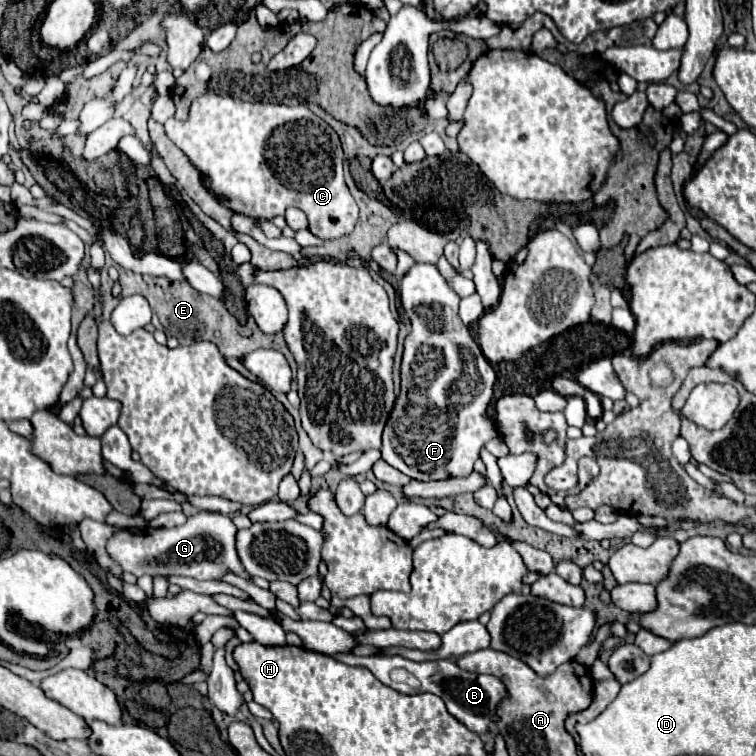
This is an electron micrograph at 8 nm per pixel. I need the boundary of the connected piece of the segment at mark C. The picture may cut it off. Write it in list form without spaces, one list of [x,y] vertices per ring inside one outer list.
[[[209,92],[194,100],[186,122],[170,118],[164,128],[168,138],[188,154],[190,162],[198,166],[198,170],[204,172],[202,176],[210,178],[212,194],[234,212],[256,220],[272,220],[274,216],[284,214],[288,206],[296,206],[306,212],[310,232],[322,240],[342,238],[354,230],[358,206],[344,182],[342,146],[338,134],[306,106],[262,104]]]

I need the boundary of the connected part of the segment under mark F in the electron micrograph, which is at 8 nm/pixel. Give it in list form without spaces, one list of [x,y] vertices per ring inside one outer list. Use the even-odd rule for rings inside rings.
[[[434,264],[412,266],[412,270],[400,280],[400,300],[412,328],[404,340],[404,354],[400,364],[400,394],[396,396],[394,410],[386,422],[382,436],[382,460],[414,480],[470,476],[480,448],[488,440],[498,436],[496,424],[486,414],[494,394],[496,374],[488,358],[482,354],[480,346],[470,336],[468,326],[458,316],[460,296],[448,286]]]

